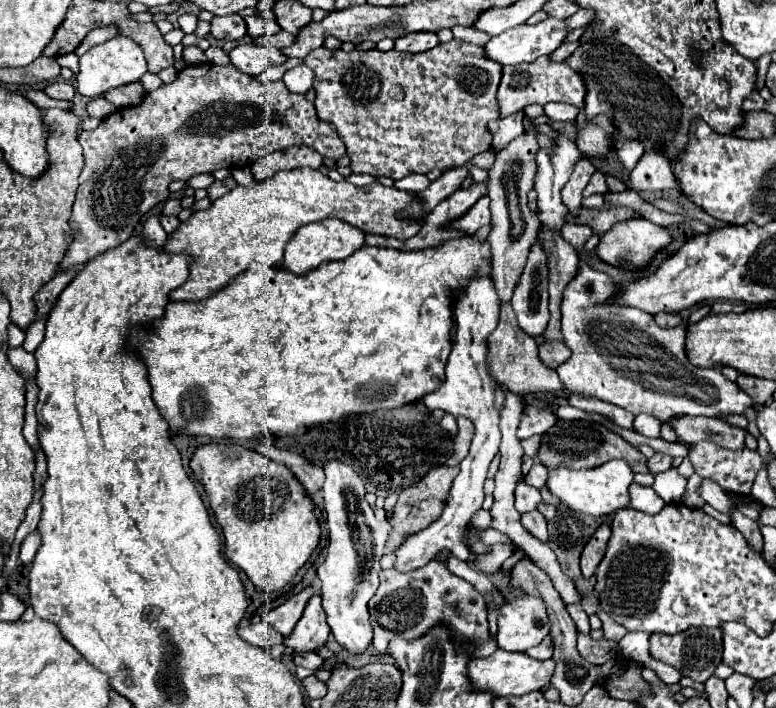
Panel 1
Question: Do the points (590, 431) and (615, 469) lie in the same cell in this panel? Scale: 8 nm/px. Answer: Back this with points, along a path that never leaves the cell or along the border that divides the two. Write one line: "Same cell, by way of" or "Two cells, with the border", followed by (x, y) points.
Two cells, with the border (549, 469), (556, 466), (567, 466), (571, 469), (590, 469), (607, 464), (610, 460), (622, 459), (630, 465), (630, 468), (635, 473)

